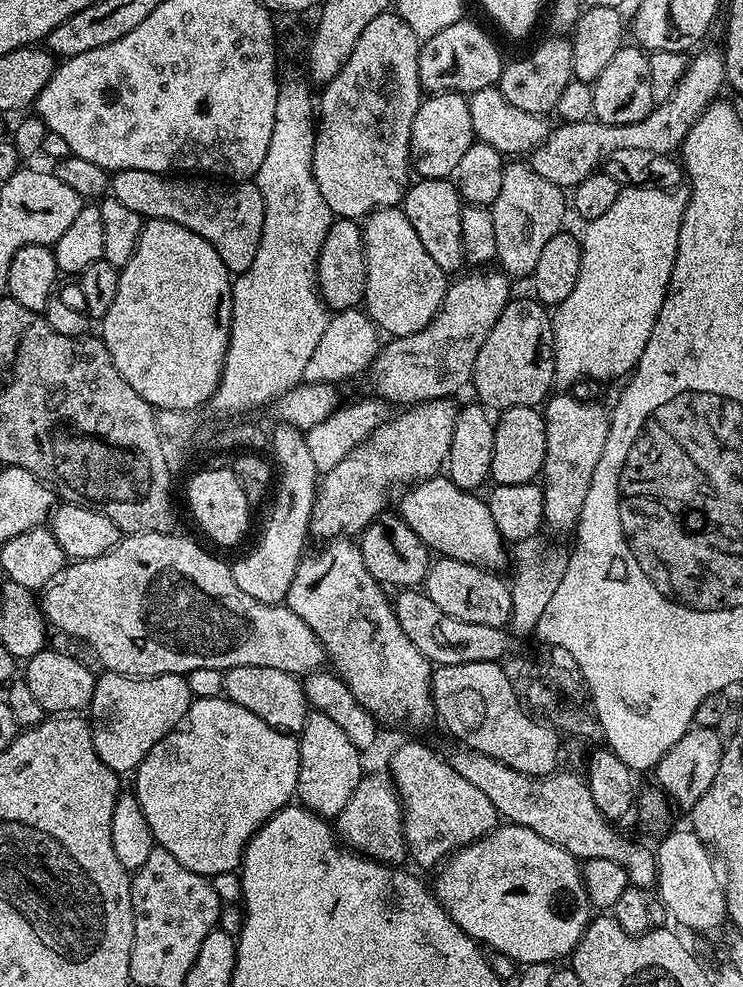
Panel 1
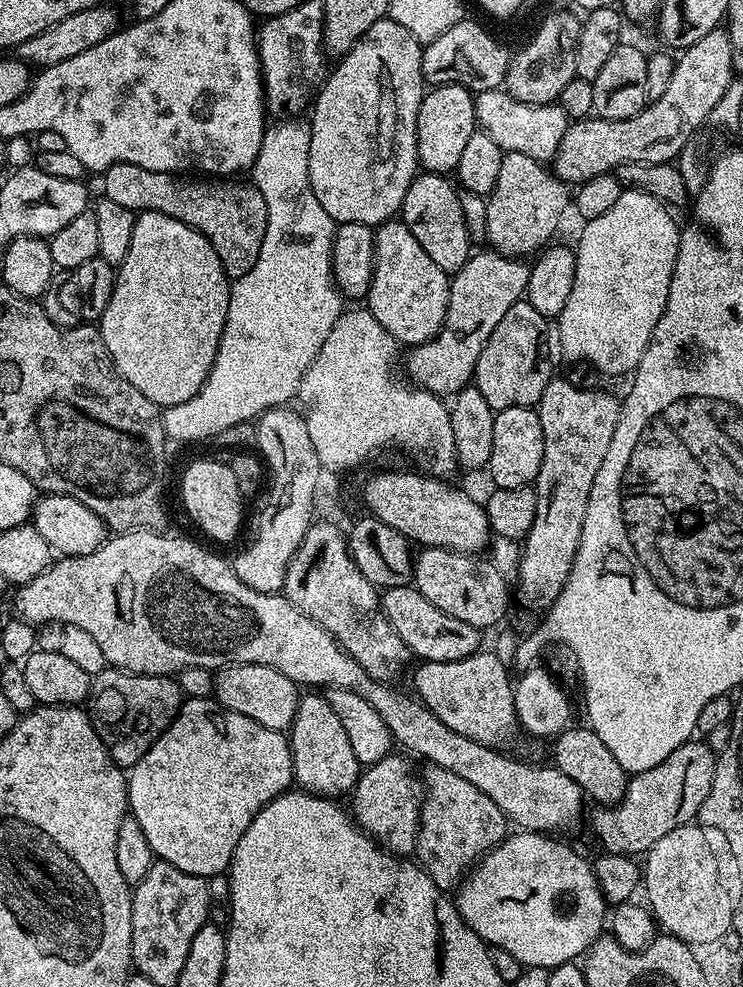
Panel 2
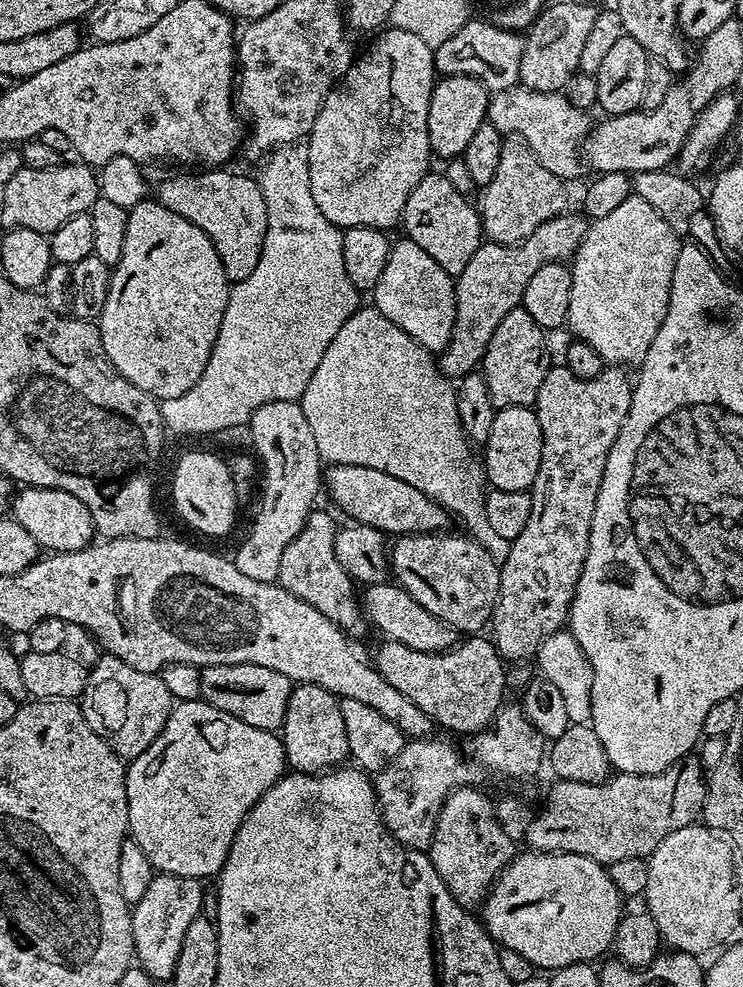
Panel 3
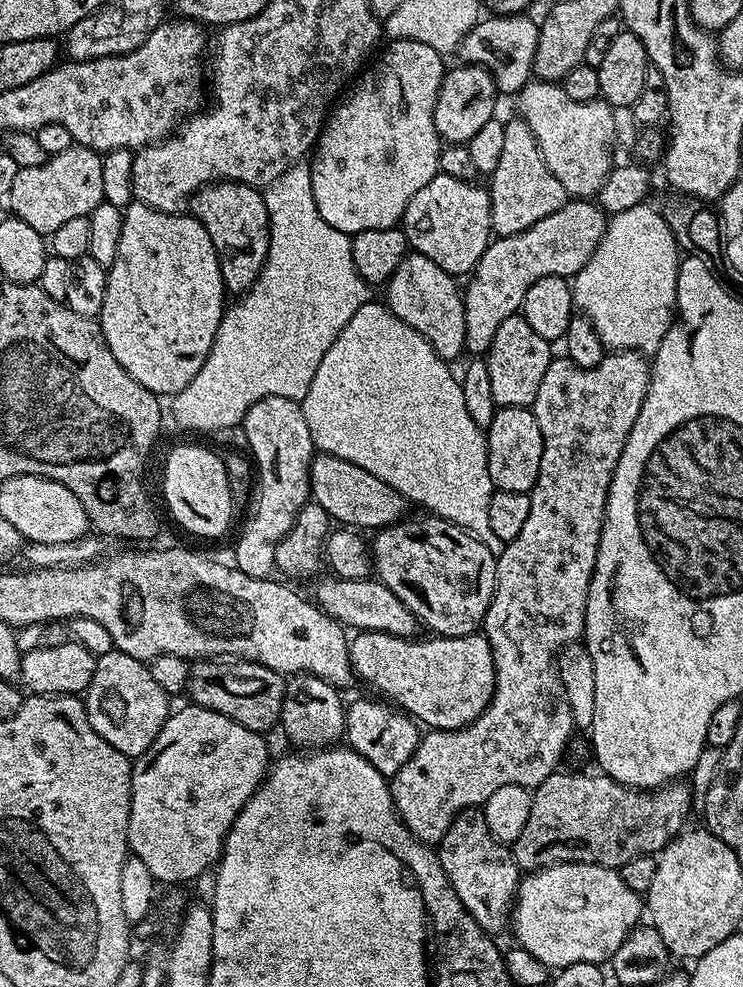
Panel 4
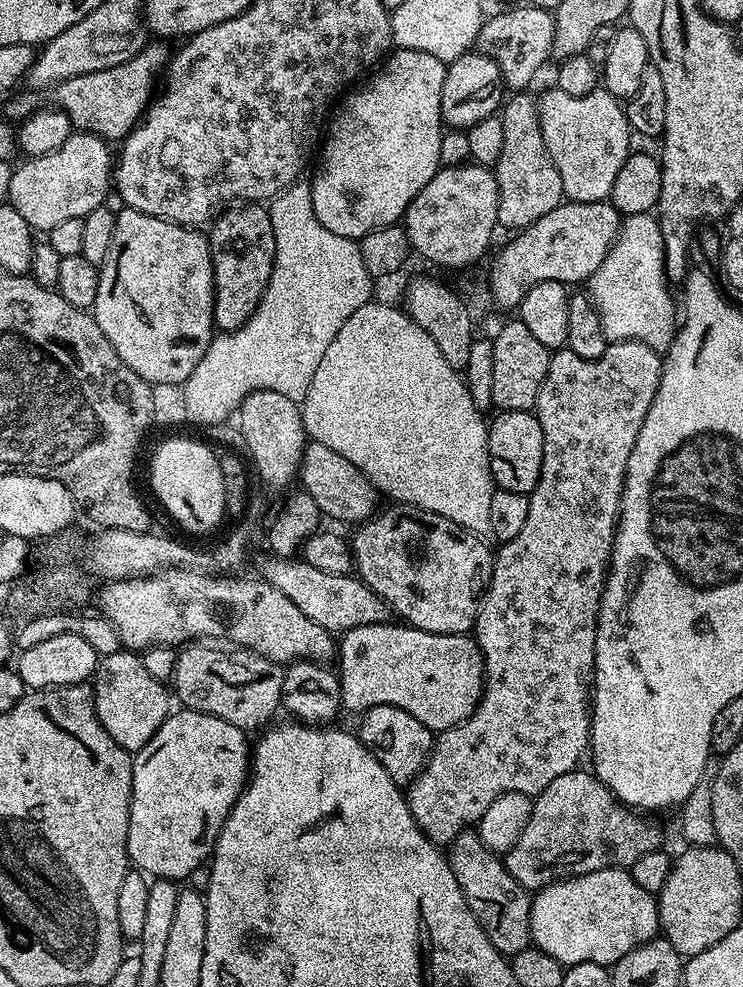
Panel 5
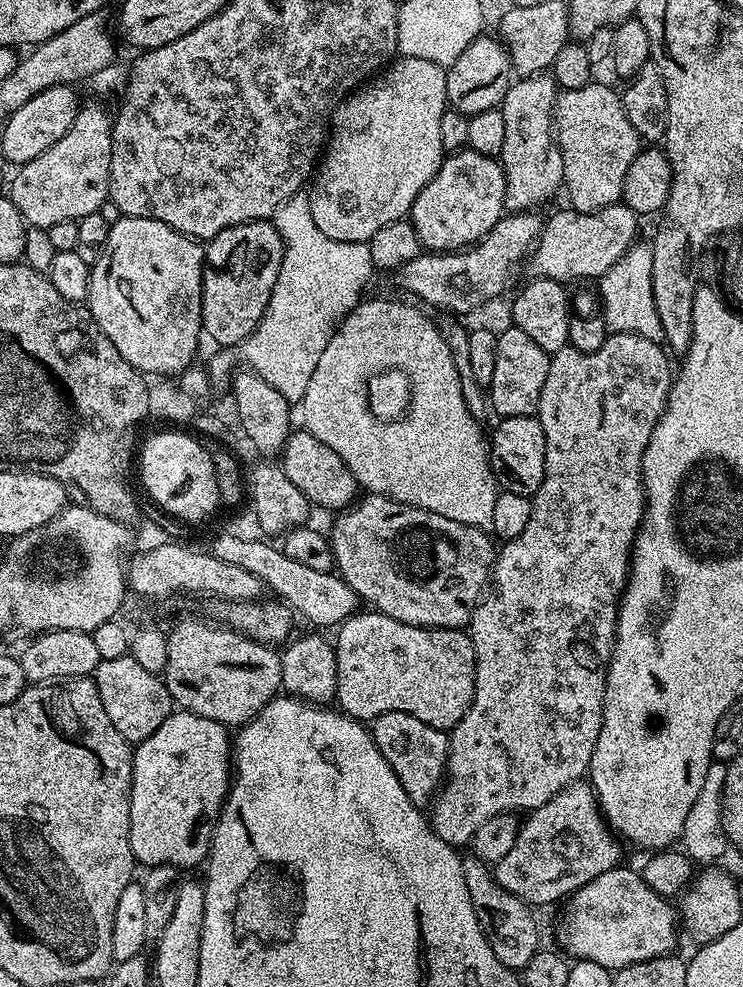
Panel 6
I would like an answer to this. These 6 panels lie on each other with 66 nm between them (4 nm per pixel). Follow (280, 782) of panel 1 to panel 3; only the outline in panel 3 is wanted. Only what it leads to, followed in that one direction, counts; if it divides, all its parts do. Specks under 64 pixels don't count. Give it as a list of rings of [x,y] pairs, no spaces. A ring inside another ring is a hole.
[[[202,698],[198,700],[182,700],[173,707],[170,718],[166,722],[166,726],[162,726],[162,730],[158,734],[158,738],[154,738],[154,742],[150,742],[150,746],[146,750],[142,750],[142,754],[138,754],[138,758],[134,758],[126,768],[126,802],[128,803],[128,831],[131,839],[135,840],[138,846],[142,846],[142,854],[146,854],[146,858],[150,858],[153,869],[157,873],[165,872],[166,874],[178,874],[179,876],[189,876],[195,880],[205,878],[204,876],[219,877],[220,871],[224,869],[224,864],[228,861],[230,854],[230,846],[234,842],[234,838],[238,834],[238,830],[242,826],[242,822],[257,802],[262,798],[262,794],[266,794],[266,790],[270,790],[270,786],[274,786],[285,775],[286,761],[284,758],[284,741],[276,732],[267,732],[266,730],[258,730],[258,726],[250,726],[247,722],[242,722],[242,718],[234,718],[234,714],[226,714],[226,710],[218,710],[218,706],[210,706]]]

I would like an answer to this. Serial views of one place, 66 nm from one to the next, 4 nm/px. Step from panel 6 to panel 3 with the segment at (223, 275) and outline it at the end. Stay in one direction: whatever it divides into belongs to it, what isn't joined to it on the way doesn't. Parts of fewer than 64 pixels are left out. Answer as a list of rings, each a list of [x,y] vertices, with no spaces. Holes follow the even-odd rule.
[[[223,167],[211,170],[196,170],[193,176],[172,176],[157,186],[155,199],[166,210],[174,210],[186,222],[194,222],[218,250],[222,266],[229,281],[248,278],[254,273],[262,257],[262,246],[266,242],[266,198],[262,198],[259,179],[243,176],[240,172],[224,172]]]

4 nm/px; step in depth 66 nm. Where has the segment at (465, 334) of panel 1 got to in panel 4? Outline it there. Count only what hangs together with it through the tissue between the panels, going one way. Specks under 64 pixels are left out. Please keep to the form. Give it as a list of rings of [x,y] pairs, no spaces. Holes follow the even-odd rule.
[[[572,198],[563,204],[550,218],[534,222],[530,230],[496,236],[482,254],[478,266],[467,277],[463,289],[464,313],[466,314],[465,349],[473,357],[480,358],[487,353],[494,342],[494,334],[506,318],[517,315],[524,307],[526,290],[543,276],[571,278],[590,262],[609,217],[599,203],[588,198]]]

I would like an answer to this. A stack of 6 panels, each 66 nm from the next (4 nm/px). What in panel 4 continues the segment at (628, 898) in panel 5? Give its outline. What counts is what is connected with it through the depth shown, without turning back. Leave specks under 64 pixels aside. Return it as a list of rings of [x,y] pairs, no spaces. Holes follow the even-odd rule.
[[[551,864],[548,868],[529,871],[521,879],[520,889],[510,913],[510,932],[516,935],[515,943],[530,950],[549,970],[559,970],[575,964],[607,965],[612,956],[626,942],[645,915],[645,901],[641,893],[630,890],[619,871],[597,864]]]

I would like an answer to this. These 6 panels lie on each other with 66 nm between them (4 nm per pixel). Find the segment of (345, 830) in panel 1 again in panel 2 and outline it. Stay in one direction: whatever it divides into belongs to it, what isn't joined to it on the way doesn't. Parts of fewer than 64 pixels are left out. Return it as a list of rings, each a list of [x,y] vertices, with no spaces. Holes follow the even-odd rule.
[[[389,754],[361,771],[360,779],[350,793],[350,815],[358,827],[368,833],[381,848],[408,858],[415,853],[418,842],[424,785],[418,772],[412,769],[413,761],[407,755],[396,755]]]

